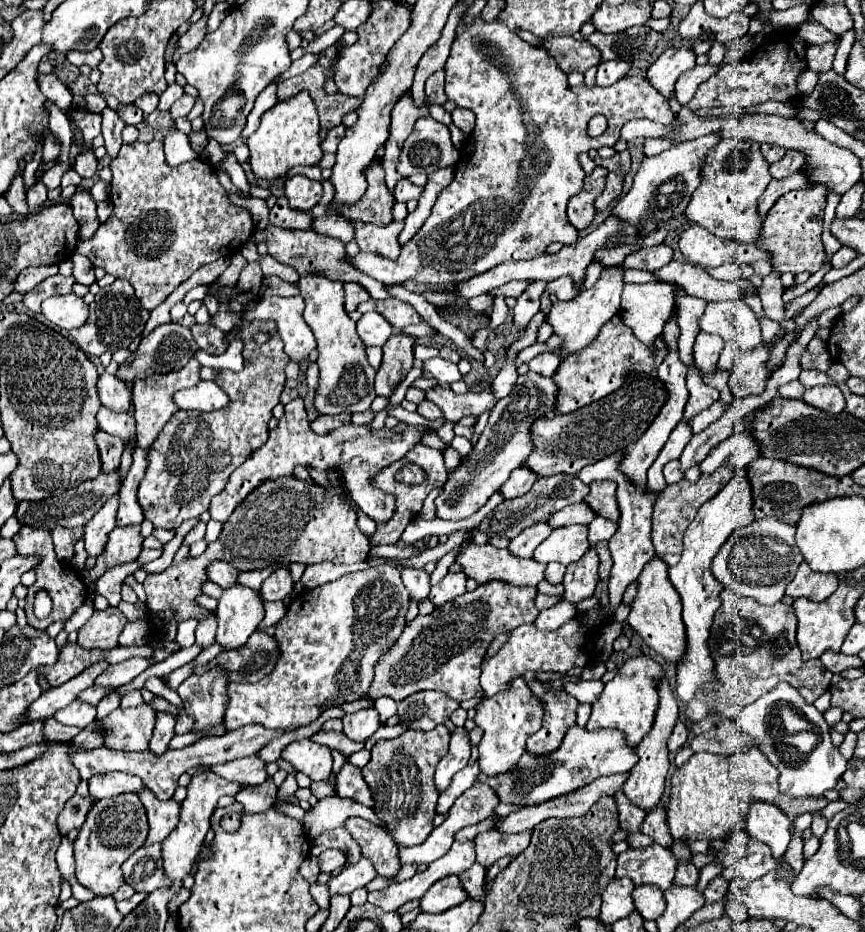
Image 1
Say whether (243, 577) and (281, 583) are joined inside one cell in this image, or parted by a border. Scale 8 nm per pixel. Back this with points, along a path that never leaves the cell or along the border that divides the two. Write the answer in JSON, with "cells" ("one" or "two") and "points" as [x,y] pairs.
{"cells":"two","points":[[260,591],[263,581],[281,565]]}

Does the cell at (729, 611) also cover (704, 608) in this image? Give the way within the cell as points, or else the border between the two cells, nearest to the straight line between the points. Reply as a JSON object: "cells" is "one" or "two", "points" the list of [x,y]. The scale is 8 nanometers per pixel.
{"cells":"two","points":[[714,665],[707,643],[713,624],[713,617],[721,606],[719,595],[723,592],[723,589]]}

